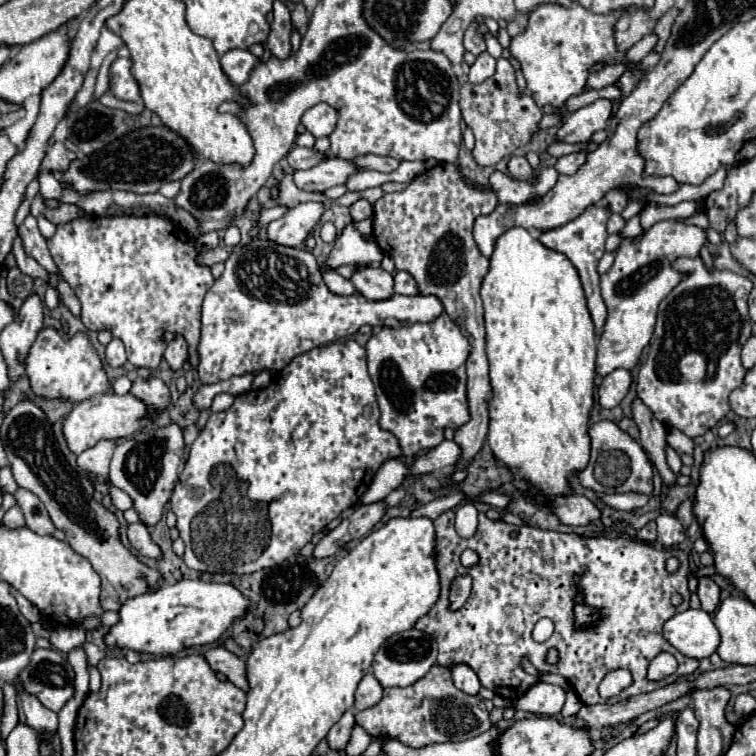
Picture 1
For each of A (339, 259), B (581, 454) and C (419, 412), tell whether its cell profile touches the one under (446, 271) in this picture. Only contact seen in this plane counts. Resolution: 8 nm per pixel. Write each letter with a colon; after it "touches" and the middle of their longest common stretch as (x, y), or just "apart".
A: touches (379, 247)
B: touches (485, 350)
C: touches (465, 366)

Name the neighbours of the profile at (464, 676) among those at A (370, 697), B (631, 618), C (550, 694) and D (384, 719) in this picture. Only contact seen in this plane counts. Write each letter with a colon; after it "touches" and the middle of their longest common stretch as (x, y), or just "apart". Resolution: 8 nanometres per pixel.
A: apart
B: touches (471, 668)
C: apart
D: touches (457, 687)

